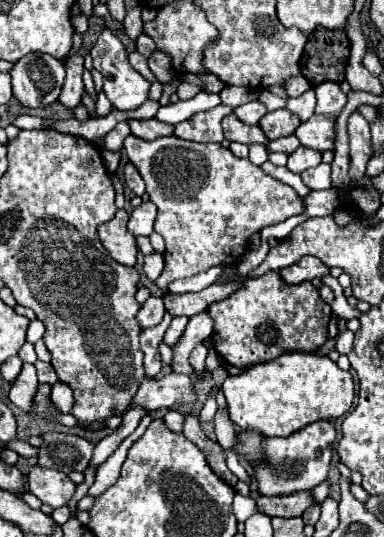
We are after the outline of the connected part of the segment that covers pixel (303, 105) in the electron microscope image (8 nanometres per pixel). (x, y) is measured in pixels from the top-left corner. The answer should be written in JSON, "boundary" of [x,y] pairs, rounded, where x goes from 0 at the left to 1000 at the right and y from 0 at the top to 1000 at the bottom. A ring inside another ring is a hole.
{"boundary":[[[802,166],[797,173],[786,173],[781,181],[771,184],[750,184],[750,196],[745,196],[760,210],[771,210],[781,218],[781,225],[797,225],[802,218],[818,214],[818,199],[823,199],[823,177],[813,166]]]}

